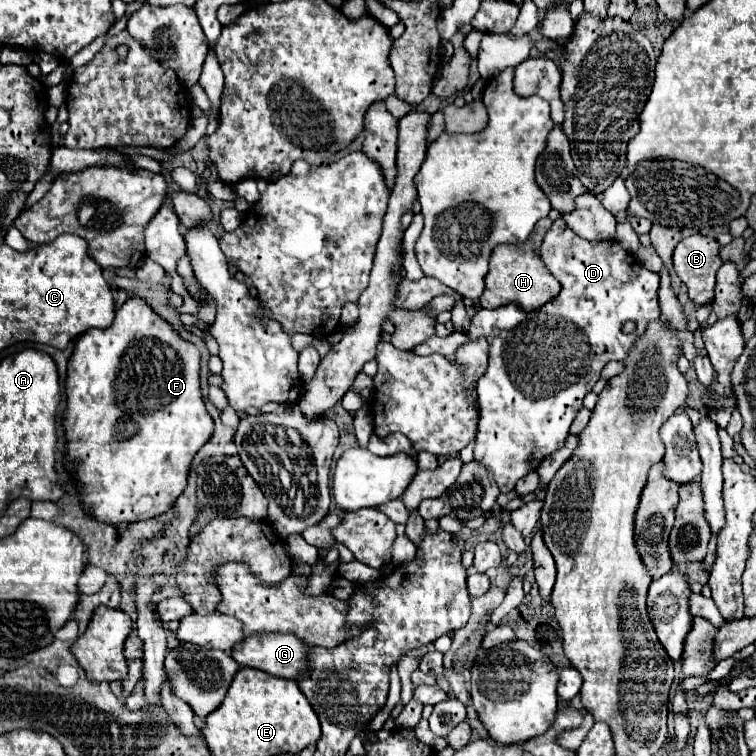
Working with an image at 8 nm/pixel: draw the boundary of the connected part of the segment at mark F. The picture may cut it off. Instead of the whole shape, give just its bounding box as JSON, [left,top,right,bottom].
[64,296,214,524]

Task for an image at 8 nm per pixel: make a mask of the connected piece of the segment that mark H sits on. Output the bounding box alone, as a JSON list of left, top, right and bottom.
[480,217,560,312]

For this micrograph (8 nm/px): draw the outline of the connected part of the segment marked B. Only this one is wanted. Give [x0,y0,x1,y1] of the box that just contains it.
[674,236,722,304]

